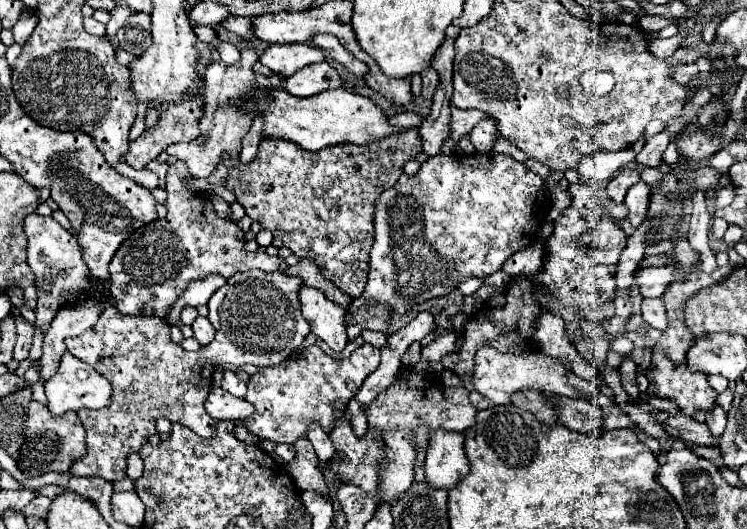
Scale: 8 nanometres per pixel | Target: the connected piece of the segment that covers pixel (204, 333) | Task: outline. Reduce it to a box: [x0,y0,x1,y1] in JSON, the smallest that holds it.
[192,317,214,345]

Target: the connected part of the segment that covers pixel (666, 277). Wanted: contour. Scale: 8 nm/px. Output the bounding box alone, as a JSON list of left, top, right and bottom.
[634,265,676,297]

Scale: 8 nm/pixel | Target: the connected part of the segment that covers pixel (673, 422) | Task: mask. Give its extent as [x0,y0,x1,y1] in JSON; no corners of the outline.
[662,413,714,445]

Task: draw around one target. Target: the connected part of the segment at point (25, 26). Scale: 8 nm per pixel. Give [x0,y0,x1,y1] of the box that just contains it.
[12,7,38,45]

